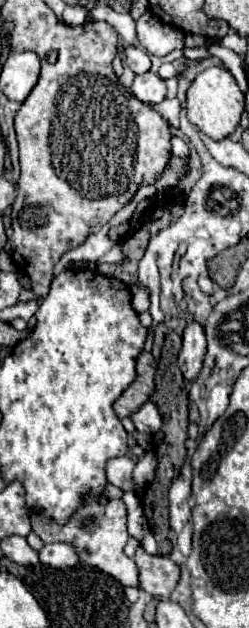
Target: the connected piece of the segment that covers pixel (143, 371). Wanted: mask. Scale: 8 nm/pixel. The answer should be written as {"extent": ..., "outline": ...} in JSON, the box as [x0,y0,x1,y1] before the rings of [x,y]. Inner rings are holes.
{"extent":[114,351,154,417],"outline":[[[144,351],[138,359],[136,359],[136,379],[134,383],[114,401],[114,411],[118,417],[128,417],[130,413],[134,413],[144,401],[148,401],[152,389],[154,389],[154,357]]]}

